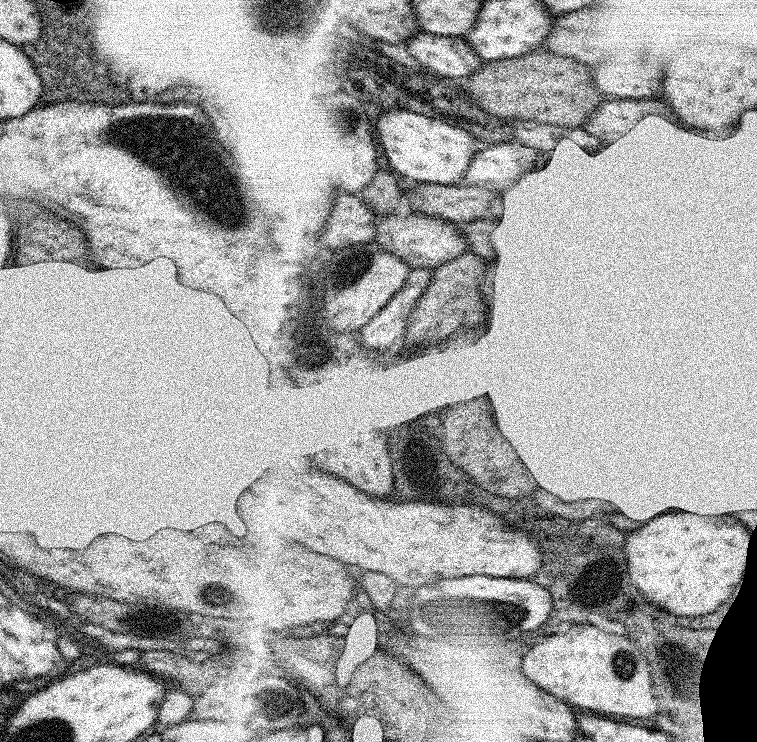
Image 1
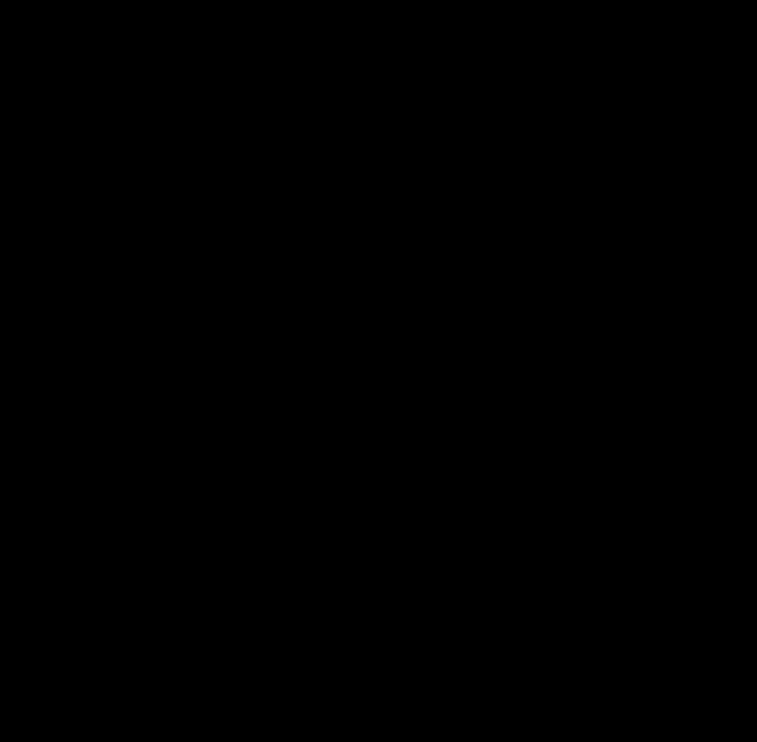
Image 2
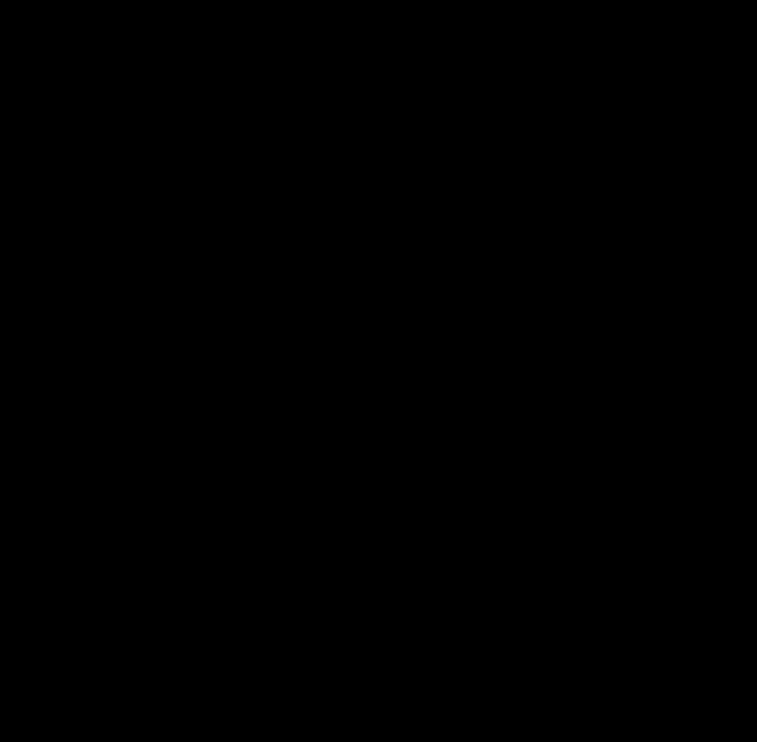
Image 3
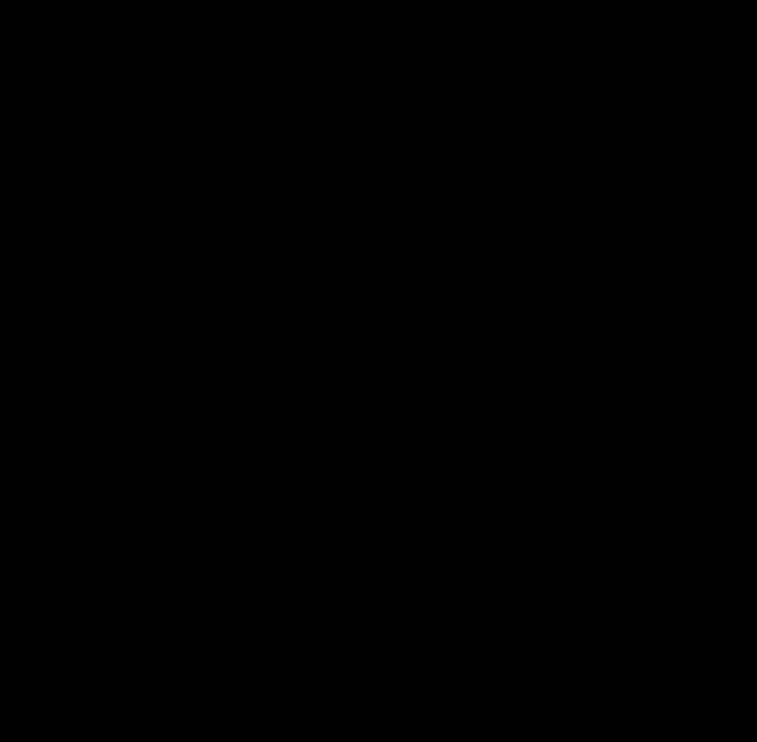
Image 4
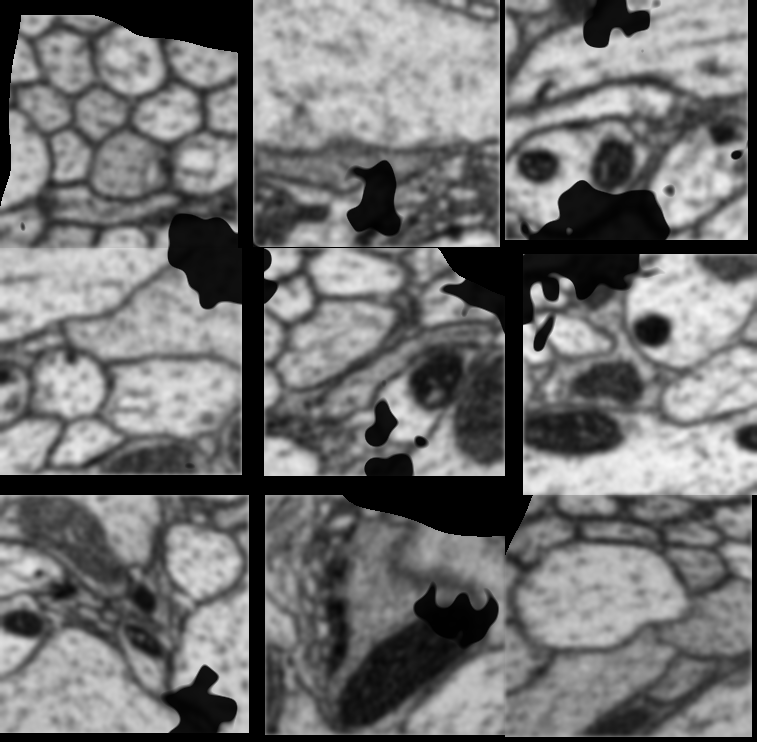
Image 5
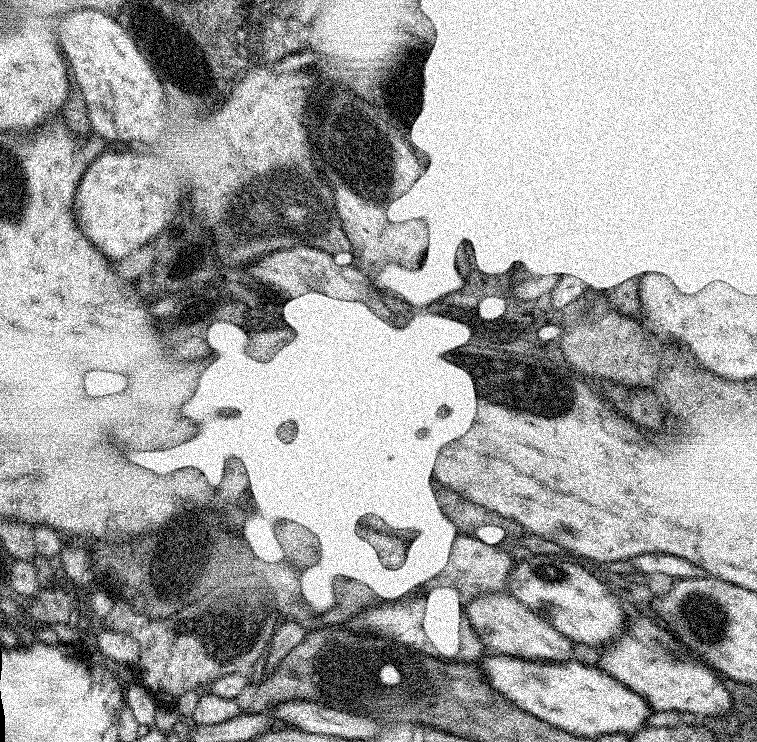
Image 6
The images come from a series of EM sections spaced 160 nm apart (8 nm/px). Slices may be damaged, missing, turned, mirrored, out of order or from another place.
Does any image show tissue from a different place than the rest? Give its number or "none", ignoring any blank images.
none

